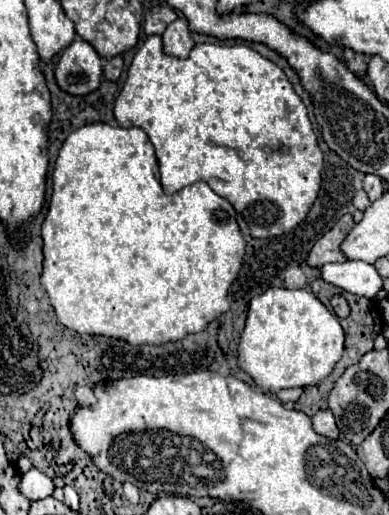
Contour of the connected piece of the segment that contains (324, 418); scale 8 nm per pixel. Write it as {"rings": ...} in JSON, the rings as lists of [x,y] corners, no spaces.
{"rings":[[[322,410],[318,412],[314,418],[312,418],[312,424],[314,424],[314,430],[326,438],[332,438],[336,440],[338,438],[338,428],[336,428],[336,422],[334,422],[334,416],[330,410]]]}

